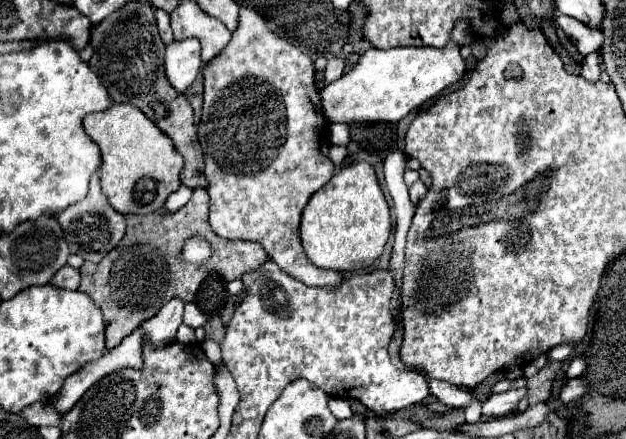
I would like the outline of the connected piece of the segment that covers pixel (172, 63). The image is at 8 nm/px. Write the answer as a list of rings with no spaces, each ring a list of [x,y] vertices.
[[[196,39],[172,41],[168,45],[168,51],[164,55],[166,77],[178,93],[184,93],[192,85],[200,71],[200,65],[200,43]]]

